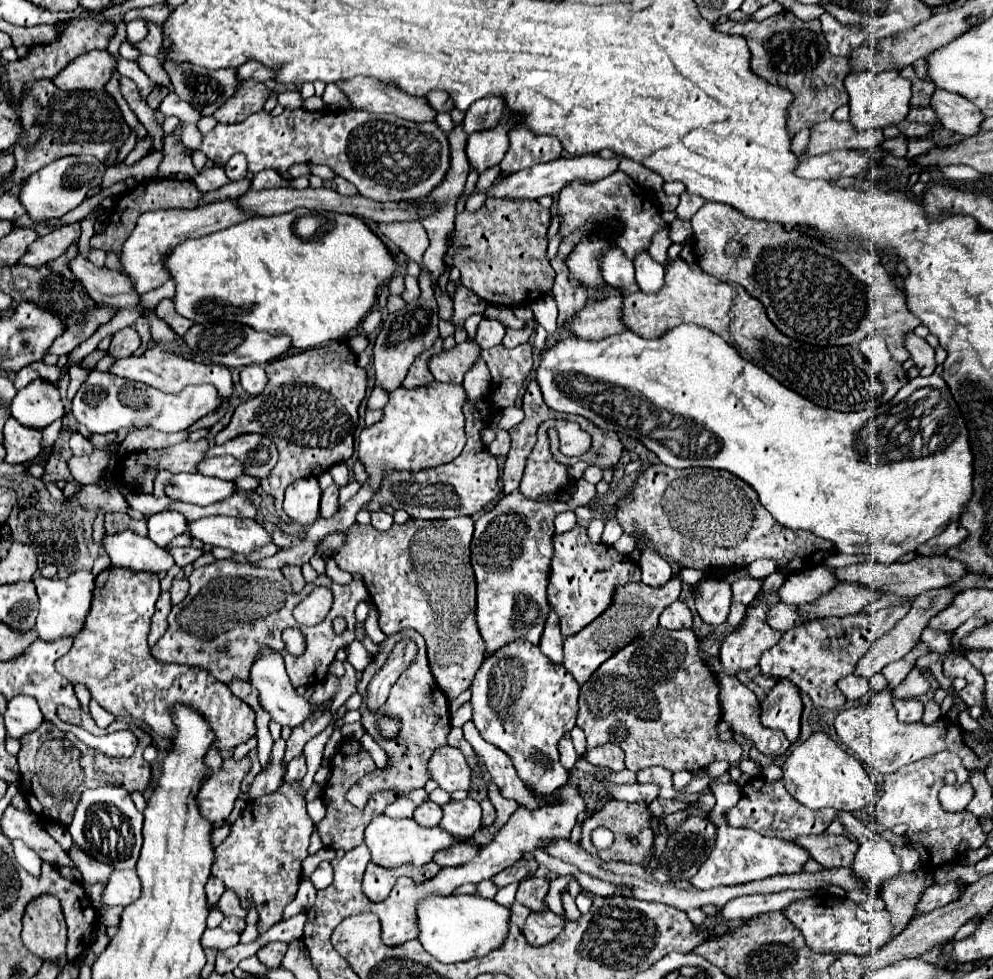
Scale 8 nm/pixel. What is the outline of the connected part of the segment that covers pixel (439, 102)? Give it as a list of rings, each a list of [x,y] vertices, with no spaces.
[[[430,92],[430,104],[434,104],[434,108],[438,108],[438,112],[450,112],[454,108],[454,102],[450,100],[450,96],[446,96],[446,92]]]

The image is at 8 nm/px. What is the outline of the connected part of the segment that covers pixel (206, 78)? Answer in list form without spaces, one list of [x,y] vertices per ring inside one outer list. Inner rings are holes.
[[[166,60],[164,70],[168,72],[176,94],[194,108],[202,110],[206,116],[216,112],[238,86],[236,72],[228,68],[210,70],[190,62],[176,64],[174,60]]]

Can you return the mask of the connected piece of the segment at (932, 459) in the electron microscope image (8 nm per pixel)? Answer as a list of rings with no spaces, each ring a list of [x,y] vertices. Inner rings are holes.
[[[684,324],[684,326],[678,326],[670,332],[666,332],[662,338],[656,338],[656,340],[640,338],[632,330],[626,330],[622,334],[616,334],[616,336],[604,338],[604,340],[582,340],[582,338],[560,340],[554,348],[548,348],[542,354],[542,364],[540,364],[540,370],[536,372],[536,380],[538,380],[538,386],[542,390],[544,402],[552,410],[560,410],[560,412],[566,412],[566,414],[580,414],[580,416],[588,418],[590,422],[594,422],[598,428],[614,430],[618,434],[620,434],[620,428],[622,428],[624,434],[628,434],[632,438],[638,438],[666,466],[672,466],[672,468],[706,466],[706,468],[730,470],[738,478],[746,480],[758,492],[762,506],[782,526],[792,528],[792,530],[802,528],[802,530],[808,530],[808,532],[812,532],[820,538],[832,540],[836,544],[838,552],[842,552],[842,554],[868,554],[876,562],[892,564],[900,556],[904,556],[908,552],[916,552],[916,548],[920,544],[924,544],[930,538],[944,532],[948,524],[958,522],[960,516],[962,516],[964,506],[968,506],[968,502],[972,498],[974,458],[972,458],[970,440],[968,440],[968,428],[966,428],[966,422],[962,418],[962,412],[960,412],[956,400],[952,398],[946,382],[938,374],[932,374],[932,376],[926,376],[926,378],[918,376],[918,378],[910,380],[898,392],[898,396],[894,396],[894,400],[890,400],[894,404],[884,404],[882,406],[882,414],[878,414],[876,410],[834,412],[834,410],[826,410],[822,406],[816,406],[814,402],[802,398],[800,394],[796,394],[792,390],[786,390],[778,380],[774,380],[762,368],[742,360],[740,354],[734,352],[734,348],[730,344],[726,344],[726,340],[722,340],[718,334],[714,334],[710,330],[704,330],[704,328],[698,328],[698,326],[692,326],[692,324]]]

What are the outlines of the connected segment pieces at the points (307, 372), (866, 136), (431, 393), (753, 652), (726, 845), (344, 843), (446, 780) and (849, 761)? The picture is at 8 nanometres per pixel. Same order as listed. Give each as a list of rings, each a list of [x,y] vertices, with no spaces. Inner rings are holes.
[[[338,340],[294,356],[278,358],[266,366],[266,374],[266,388],[234,410],[230,424],[216,436],[216,444],[246,432],[264,434],[274,440],[280,460],[272,472],[262,478],[260,488],[276,500],[278,516],[284,522],[290,522],[280,508],[288,484],[346,462],[354,452],[354,430],[358,426],[358,406],[366,392],[366,370],[356,364],[356,354],[350,346],[344,340]]]
[[[826,120],[824,124],[816,124],[812,128],[812,138],[806,148],[808,156],[818,156],[834,150],[854,148],[854,150],[870,150],[880,146],[884,140],[882,130],[866,130],[858,132],[850,122]]]
[[[430,382],[426,386],[414,388],[414,390],[406,390],[406,388],[398,388],[390,394],[388,404],[384,406],[384,416],[380,422],[376,422],[374,426],[368,426],[362,430],[358,442],[358,460],[362,462],[366,474],[368,474],[368,482],[360,488],[360,492],[346,502],[340,512],[334,518],[320,518],[312,524],[312,528],[308,528],[304,542],[286,548],[282,552],[278,552],[272,558],[262,558],[260,562],[256,562],[254,566],[262,566],[262,568],[280,568],[282,564],[294,564],[294,566],[304,566],[316,550],[318,540],[334,530],[348,530],[354,520],[356,514],[362,510],[362,504],[368,504],[382,486],[382,480],[398,470],[408,470],[408,472],[420,472],[426,468],[436,468],[442,464],[452,462],[454,458],[460,456],[464,444],[466,444],[466,434],[464,434],[464,414],[462,414],[462,406],[464,406],[466,394],[464,388],[460,384],[446,384],[446,382]]]
[[[772,592],[772,594],[762,594],[762,596],[758,598],[758,604],[756,604],[756,606],[750,606],[750,608],[746,610],[746,618],[744,618],[740,630],[738,630],[738,632],[732,632],[732,634],[728,634],[728,636],[724,638],[724,644],[722,644],[722,648],[720,648],[720,662],[722,662],[722,666],[724,666],[724,670],[726,670],[728,674],[736,674],[738,670],[748,670],[748,668],[756,666],[758,660],[760,660],[760,656],[762,656],[762,652],[766,652],[766,650],[770,650],[770,648],[774,648],[774,646],[778,644],[778,640],[782,638],[782,632],[774,630],[774,628],[766,622],[766,616],[768,616],[770,606],[778,604],[778,600],[780,600],[778,592],[776,592],[776,594],[774,594],[774,592]]]
[[[712,782],[710,790],[714,792],[716,806],[710,810],[708,820],[716,826],[716,846],[708,860],[700,866],[698,874],[690,880],[700,890],[710,890],[714,886],[734,886],[752,880],[764,880],[774,874],[796,874],[802,872],[802,864],[810,858],[806,848],[796,842],[786,842],[780,838],[768,838],[748,828],[734,828],[726,822],[726,812],[740,800],[740,788],[734,782]]]
[[[344,740],[338,754],[332,758],[330,762],[330,768],[332,768],[332,774],[326,782],[326,788],[324,788],[324,804],[326,804],[326,816],[320,824],[316,824],[316,830],[320,832],[322,836],[322,842],[324,846],[332,848],[332,850],[350,850],[350,848],[356,848],[364,842],[364,830],[366,826],[372,822],[372,818],[376,818],[378,814],[384,812],[384,808],[388,804],[392,804],[398,796],[394,792],[376,792],[364,810],[352,806],[348,800],[346,800],[346,792],[368,772],[372,772],[376,768],[374,760],[370,758],[370,754],[362,748],[362,744],[358,740]]]
[[[442,746],[430,758],[430,774],[432,780],[438,782],[446,792],[468,790],[472,780],[472,768],[466,764],[464,754],[454,746]]]
[[[814,732],[806,742],[798,744],[782,764],[782,782],[786,790],[804,806],[818,810],[824,806],[836,810],[860,810],[874,802],[874,784],[862,768],[862,762],[840,748],[828,734]]]

